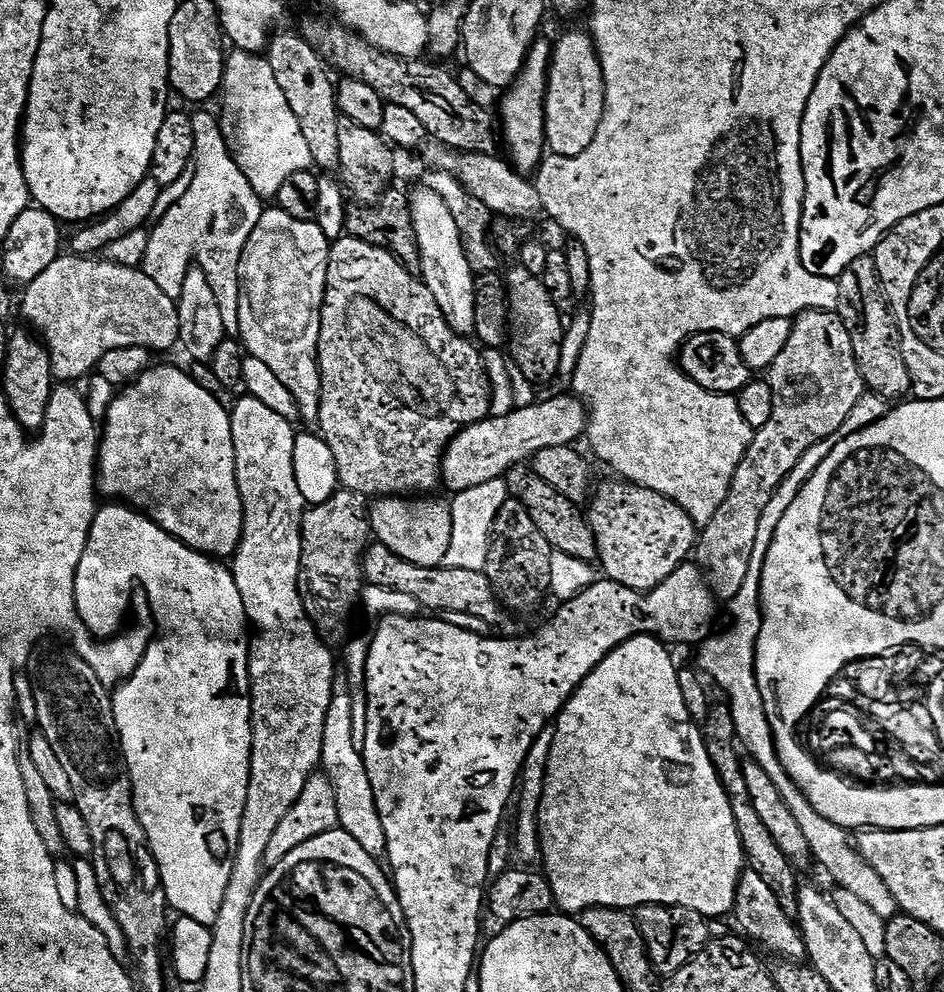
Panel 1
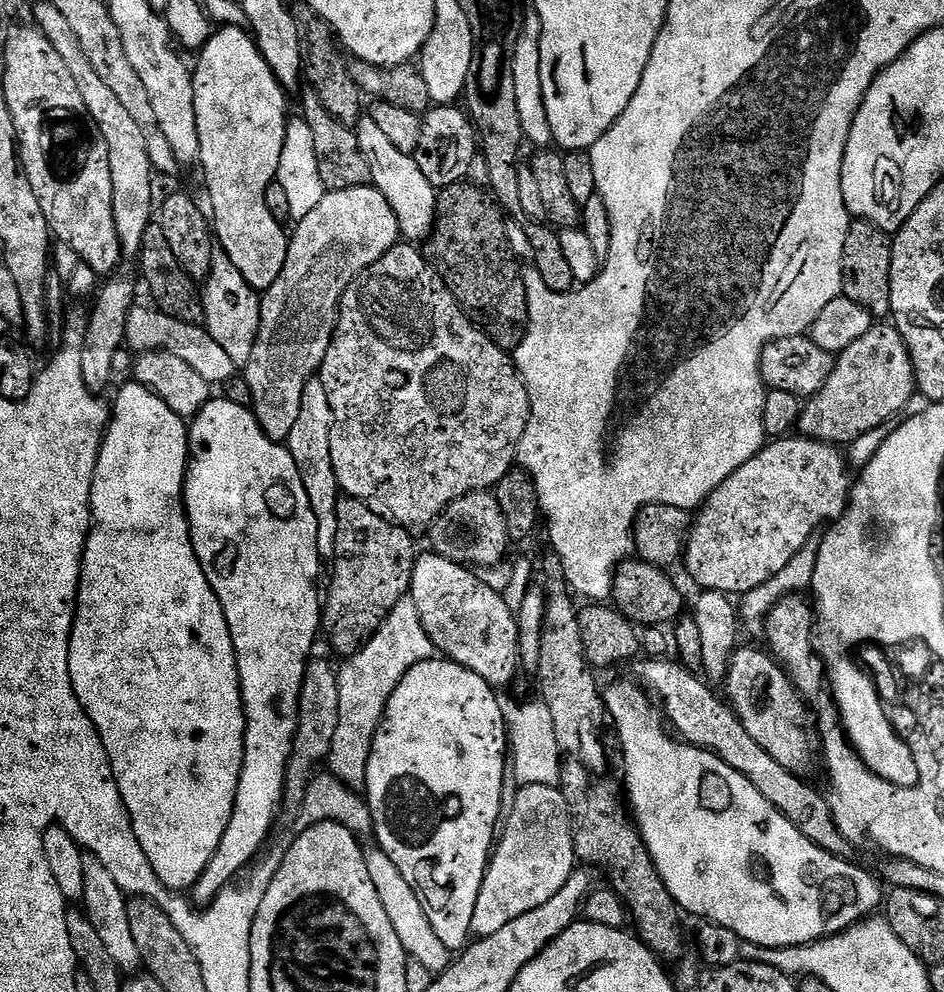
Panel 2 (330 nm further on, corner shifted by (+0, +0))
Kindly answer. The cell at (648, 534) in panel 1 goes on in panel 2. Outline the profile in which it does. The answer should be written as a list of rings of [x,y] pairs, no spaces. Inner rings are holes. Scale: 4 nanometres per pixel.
[[[799,434],[793,435],[791,438],[776,438],[765,443],[760,452],[754,454],[754,458],[750,458],[750,462],[746,462],[741,468],[734,470],[734,474],[730,474],[730,478],[726,478],[726,482],[722,482],[722,486],[718,486],[718,490],[714,490],[714,494],[710,494],[695,513],[692,526],[688,529],[688,542],[682,557],[682,564],[683,567],[688,567],[693,582],[698,586],[697,589],[719,590],[727,592],[733,598],[740,598],[744,593],[762,586],[770,578],[781,573],[789,565],[790,560],[802,550],[806,542],[817,535],[816,527],[820,523],[824,523],[824,526],[831,525],[839,520],[847,510],[854,483],[853,477],[851,475],[848,477],[848,472],[850,473],[849,461],[837,445],[827,444],[821,440],[810,440]]]

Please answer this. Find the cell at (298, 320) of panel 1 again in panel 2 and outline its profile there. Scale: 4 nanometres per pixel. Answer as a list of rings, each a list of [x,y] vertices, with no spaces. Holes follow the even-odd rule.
[[[318,378],[304,383],[302,390],[302,410],[298,410],[298,422],[294,422],[294,430],[290,430],[286,447],[294,458],[296,472],[302,474],[304,496],[310,498],[310,506],[314,510],[314,518],[318,522],[318,550],[321,557],[331,558],[336,554],[336,538],[338,536],[338,502],[342,498],[340,483],[334,474],[334,462],[330,458],[330,430],[332,415],[330,414],[330,398],[326,398],[326,386]]]

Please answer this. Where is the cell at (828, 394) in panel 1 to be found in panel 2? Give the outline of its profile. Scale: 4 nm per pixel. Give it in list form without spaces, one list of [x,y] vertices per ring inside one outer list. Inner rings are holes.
[[[891,322],[873,323],[872,328],[866,330],[862,338],[858,338],[858,342],[850,342],[850,346],[846,346],[846,350],[835,357],[832,373],[830,378],[826,378],[822,390],[818,390],[818,394],[811,396],[801,407],[799,435],[810,440],[821,440],[827,444],[849,446],[867,431],[882,426],[888,419],[894,417],[894,414],[904,410],[906,402],[909,402],[911,396],[917,392],[912,359],[902,334]]]

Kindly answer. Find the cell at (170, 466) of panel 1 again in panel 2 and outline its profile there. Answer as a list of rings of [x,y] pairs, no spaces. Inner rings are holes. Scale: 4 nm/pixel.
[[[213,398],[209,400],[206,407],[200,411],[197,416],[192,417],[190,421],[190,427],[188,429],[188,451],[190,453],[188,458],[188,473],[184,476],[184,513],[188,515],[188,529],[190,530],[190,538],[192,539],[192,545],[194,546],[194,554],[198,558],[198,562],[202,566],[202,570],[206,574],[206,582],[210,582],[210,586],[214,590],[214,594],[218,598],[218,602],[222,606],[222,614],[226,614],[226,626],[230,626],[230,638],[234,642],[234,654],[236,655],[236,665],[238,666],[238,674],[240,675],[240,693],[242,694],[242,702],[244,703],[244,757],[242,758],[242,774],[240,775],[240,781],[238,782],[238,794],[234,798],[234,810],[230,814],[230,822],[226,822],[226,834],[222,834],[222,842],[218,842],[218,850],[214,850],[214,854],[210,858],[210,862],[206,862],[206,870],[202,870],[202,874],[196,880],[195,884],[190,889],[190,899],[193,905],[196,906],[207,906],[212,904],[214,898],[218,896],[223,888],[227,888],[229,884],[233,883],[237,879],[236,876],[240,871],[243,873],[245,869],[249,867],[257,859],[257,856],[261,853],[262,847],[260,846],[265,842],[269,841],[270,835],[268,834],[272,830],[272,823],[276,820],[276,815],[279,814],[280,808],[284,804],[284,783],[288,780],[288,760],[292,756],[292,744],[296,740],[296,726],[300,720],[300,691],[302,690],[302,682],[304,681],[304,671],[308,669],[310,663],[310,657],[313,655],[312,643],[315,642],[316,636],[321,635],[322,632],[322,592],[316,589],[316,579],[320,576],[320,563],[322,563],[322,557],[318,550],[318,522],[314,518],[314,510],[310,506],[310,498],[304,496],[304,487],[302,486],[302,474],[296,472],[294,466],[294,458],[288,453],[287,447],[283,443],[271,440],[269,436],[262,430],[262,426],[256,421],[256,415],[252,413],[251,407],[243,408],[242,406],[235,405],[234,402],[230,402],[225,398]]]

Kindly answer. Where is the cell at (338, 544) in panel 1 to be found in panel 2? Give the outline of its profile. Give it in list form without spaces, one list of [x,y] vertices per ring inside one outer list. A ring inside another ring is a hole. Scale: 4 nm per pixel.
[[[341,498],[338,502],[338,510],[336,511],[338,518],[338,536],[336,538],[336,554],[331,557],[330,564],[332,564],[332,577],[328,580],[328,592],[326,588],[326,595],[322,600],[322,636],[323,639],[328,639],[328,644],[334,651],[340,655],[340,658],[347,658],[353,656],[358,650],[362,650],[362,646],[369,640],[372,635],[382,626],[382,622],[386,622],[386,618],[390,614],[390,610],[394,610],[394,606],[398,606],[398,602],[403,596],[409,595],[412,587],[412,575],[414,574],[414,566],[416,565],[416,558],[418,549],[416,544],[412,541],[413,533],[406,528],[399,528],[397,524],[392,524],[388,520],[382,519],[378,514],[374,514],[374,510],[362,503],[360,500],[351,498]]]

